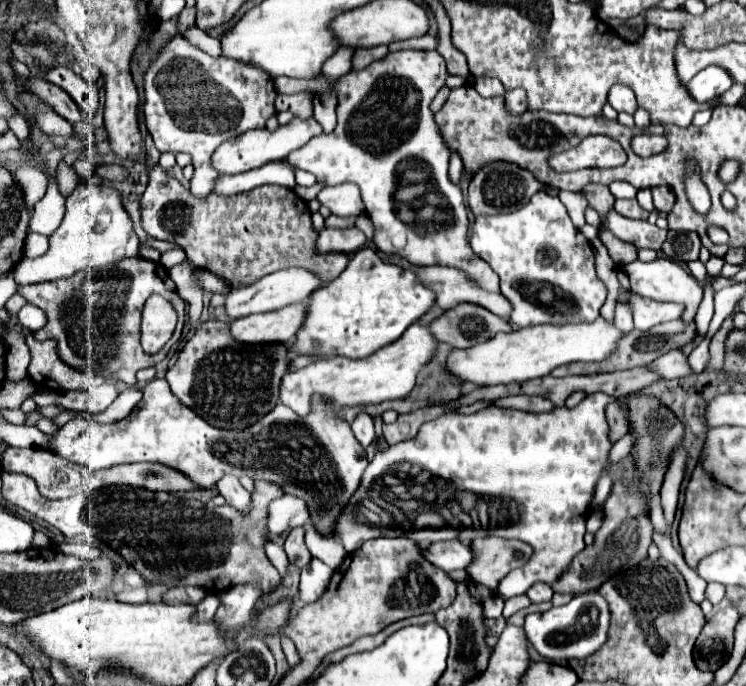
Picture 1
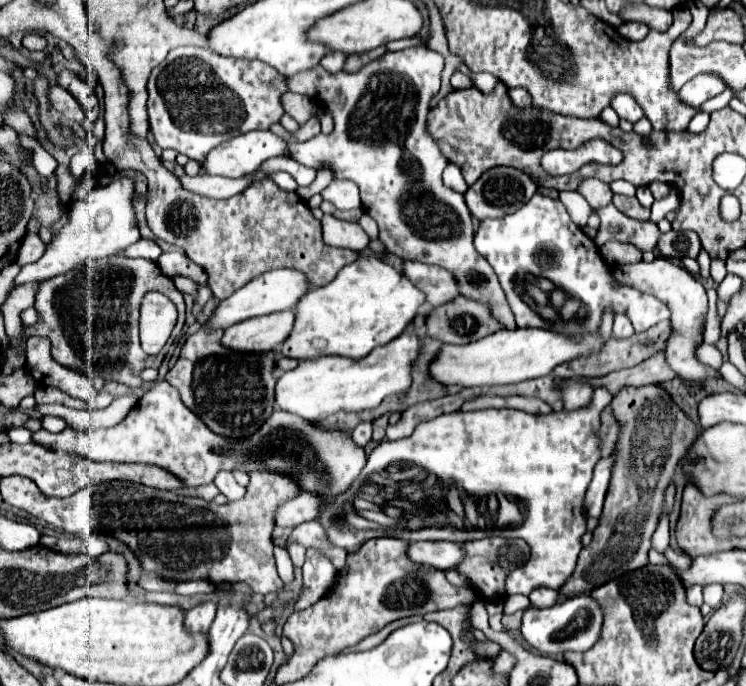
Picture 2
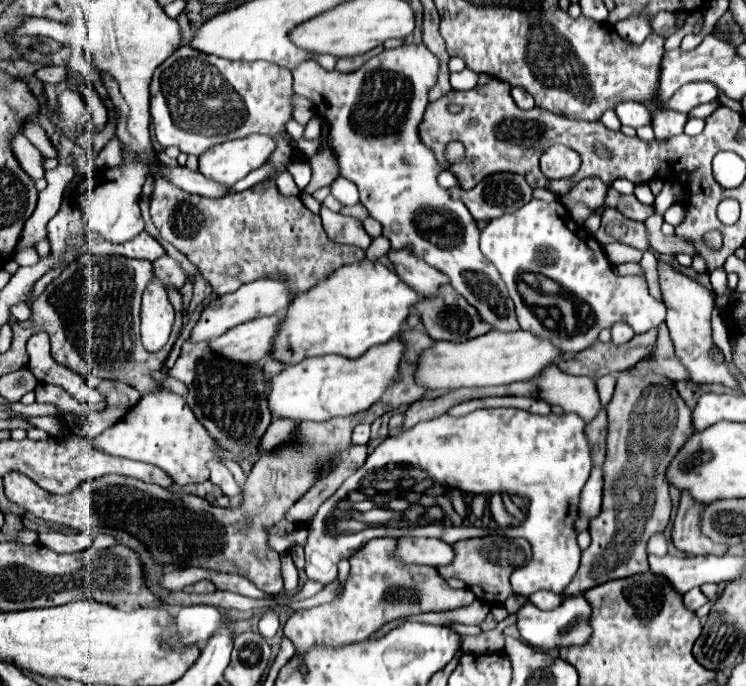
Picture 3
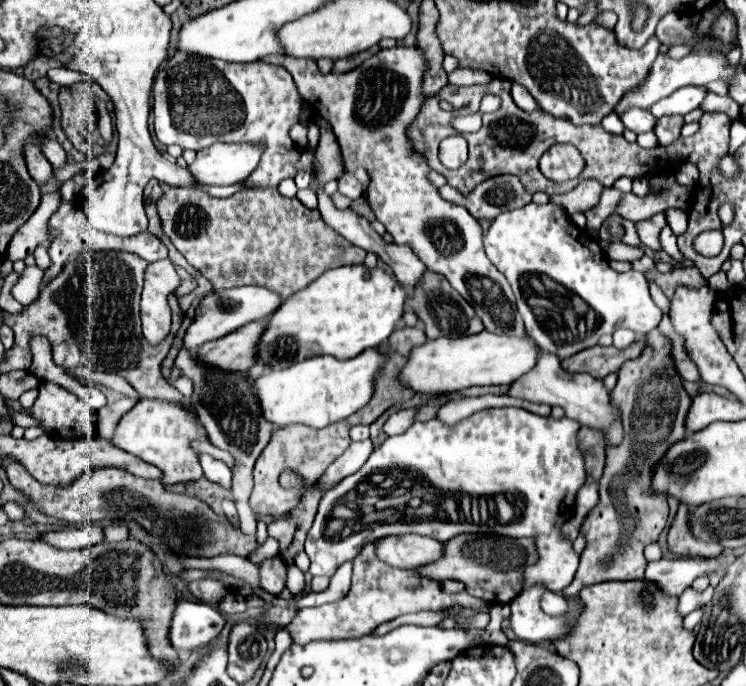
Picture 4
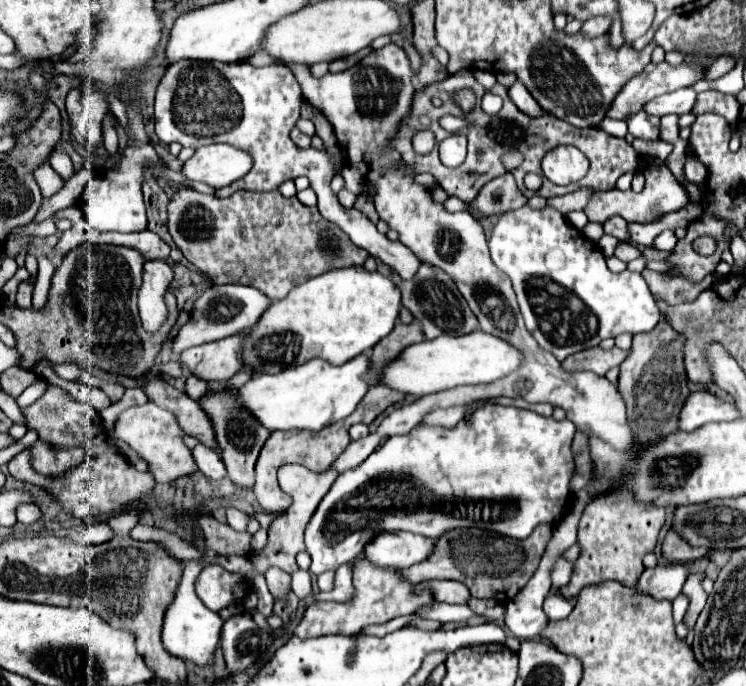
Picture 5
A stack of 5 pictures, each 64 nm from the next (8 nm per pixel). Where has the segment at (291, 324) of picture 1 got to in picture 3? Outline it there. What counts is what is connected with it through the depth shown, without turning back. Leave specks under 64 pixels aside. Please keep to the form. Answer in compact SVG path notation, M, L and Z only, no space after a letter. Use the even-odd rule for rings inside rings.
M276 314L244 322L238 328L232 328L226 334L210 340L208 348L230 362L238 364L259 362L268 376L276 376L286 367L282 362L272 359L270 354L272 338L276 336L280 322L282 316Z

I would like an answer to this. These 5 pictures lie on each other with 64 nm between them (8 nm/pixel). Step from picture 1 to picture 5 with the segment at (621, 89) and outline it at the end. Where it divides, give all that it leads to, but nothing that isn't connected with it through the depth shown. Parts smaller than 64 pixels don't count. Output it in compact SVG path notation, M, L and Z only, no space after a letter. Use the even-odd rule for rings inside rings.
M638 112L636 116L632 116L628 120L628 132L636 138L644 138L644 140L660 140L658 138L658 130L660 130L660 118L658 116L650 116L646 112Z

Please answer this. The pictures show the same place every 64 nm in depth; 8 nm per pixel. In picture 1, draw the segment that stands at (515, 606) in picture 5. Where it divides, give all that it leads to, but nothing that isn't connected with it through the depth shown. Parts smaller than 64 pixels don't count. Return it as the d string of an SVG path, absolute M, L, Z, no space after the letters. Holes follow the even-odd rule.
M598 592L576 594L568 604L550 608L546 612L528 614L524 620L524 632L530 644L540 656L552 662L568 662L570 658L586 658L594 654L608 638L610 610L606 600Z

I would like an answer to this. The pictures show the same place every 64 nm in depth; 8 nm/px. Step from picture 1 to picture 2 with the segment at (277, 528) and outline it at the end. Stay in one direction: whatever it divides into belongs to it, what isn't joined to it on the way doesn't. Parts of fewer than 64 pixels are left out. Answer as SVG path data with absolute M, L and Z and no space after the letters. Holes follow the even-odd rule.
M310 492L300 494L298 498L286 502L276 512L276 524L284 528L294 528L302 522L310 522L318 516L318 496L310 496Z

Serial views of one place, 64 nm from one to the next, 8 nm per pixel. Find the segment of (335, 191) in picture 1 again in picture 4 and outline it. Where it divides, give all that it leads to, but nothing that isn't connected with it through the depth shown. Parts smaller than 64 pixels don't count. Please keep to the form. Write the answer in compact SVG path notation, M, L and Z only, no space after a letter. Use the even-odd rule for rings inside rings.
M344 172L344 174L338 178L338 190L340 190L344 196L352 198L352 200L356 200L358 196L362 196L362 184L358 184L358 180L354 180L354 176L350 176L348 172Z

